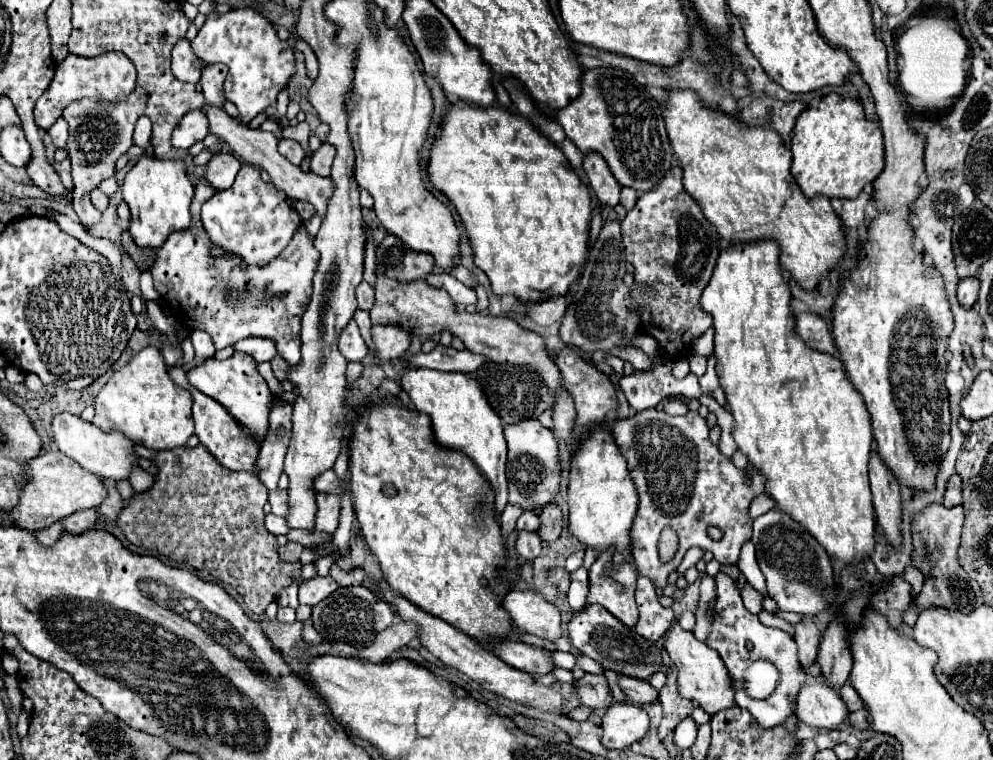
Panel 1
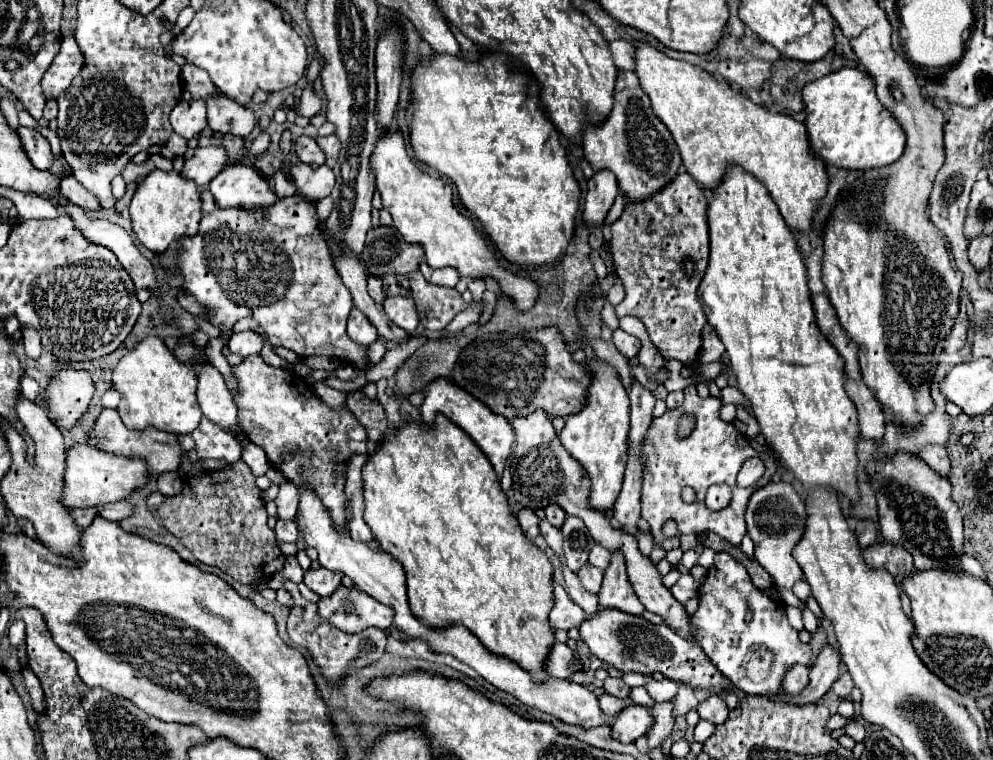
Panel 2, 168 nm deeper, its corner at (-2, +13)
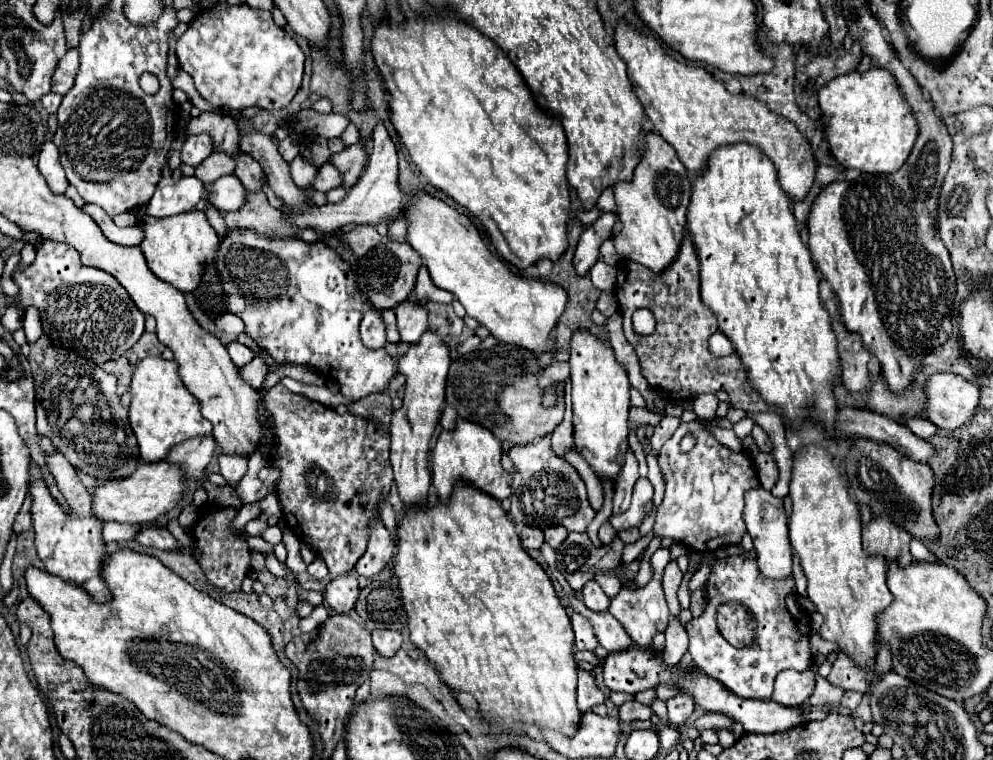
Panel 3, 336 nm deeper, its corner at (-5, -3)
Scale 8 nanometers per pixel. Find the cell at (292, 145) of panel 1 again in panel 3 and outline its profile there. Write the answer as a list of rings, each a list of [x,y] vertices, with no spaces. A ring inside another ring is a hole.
[[[325,162],[323,166],[317,168],[317,176],[315,176],[313,186],[317,190],[321,190],[321,192],[327,192],[331,188],[337,188],[337,186],[341,186],[341,174],[337,172],[337,168],[333,164]]]

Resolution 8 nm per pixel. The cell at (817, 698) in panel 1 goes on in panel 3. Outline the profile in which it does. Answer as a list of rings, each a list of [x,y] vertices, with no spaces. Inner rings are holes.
[[[785,670],[775,680],[775,690],[771,700],[783,706],[801,706],[807,700],[807,690],[813,690],[813,686],[815,686],[813,670],[805,672]]]

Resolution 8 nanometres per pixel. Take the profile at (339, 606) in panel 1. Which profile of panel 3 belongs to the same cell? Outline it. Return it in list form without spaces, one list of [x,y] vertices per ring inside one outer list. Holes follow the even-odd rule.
[[[373,630],[373,646],[381,656],[393,656],[401,642],[401,634],[395,630]]]

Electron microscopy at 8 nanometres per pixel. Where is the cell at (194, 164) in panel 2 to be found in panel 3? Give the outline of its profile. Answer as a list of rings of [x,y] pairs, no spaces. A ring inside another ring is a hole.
[[[183,176],[179,182],[161,178],[153,198],[147,204],[147,216],[173,216],[197,206],[205,184],[197,176]]]

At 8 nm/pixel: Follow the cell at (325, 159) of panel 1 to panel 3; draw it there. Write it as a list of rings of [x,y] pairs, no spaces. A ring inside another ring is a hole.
[[[353,144],[353,146],[347,146],[345,150],[333,154],[329,162],[341,172],[343,186],[351,188],[367,164],[367,152],[361,144]]]

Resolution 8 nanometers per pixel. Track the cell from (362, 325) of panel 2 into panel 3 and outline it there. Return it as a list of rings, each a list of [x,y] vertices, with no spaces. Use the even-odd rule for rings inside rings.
[[[367,310],[361,320],[361,340],[369,350],[379,350],[385,346],[385,326],[377,310]]]

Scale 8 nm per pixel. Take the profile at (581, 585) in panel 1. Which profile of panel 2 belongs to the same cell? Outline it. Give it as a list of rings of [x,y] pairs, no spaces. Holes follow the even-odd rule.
[[[592,564],[582,566],[580,572],[578,572],[578,576],[580,576],[580,580],[582,580],[582,584],[584,584],[584,588],[586,588],[588,592],[598,594],[600,584],[602,584],[602,572],[600,572],[596,566],[592,566]]]

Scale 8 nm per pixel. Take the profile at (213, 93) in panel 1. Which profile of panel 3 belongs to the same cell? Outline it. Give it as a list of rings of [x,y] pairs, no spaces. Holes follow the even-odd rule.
[[[237,152],[233,154],[235,158],[235,174],[241,180],[241,184],[245,186],[247,192],[255,192],[261,190],[261,164],[257,164],[257,160],[253,160],[251,156],[245,156],[245,152]]]

